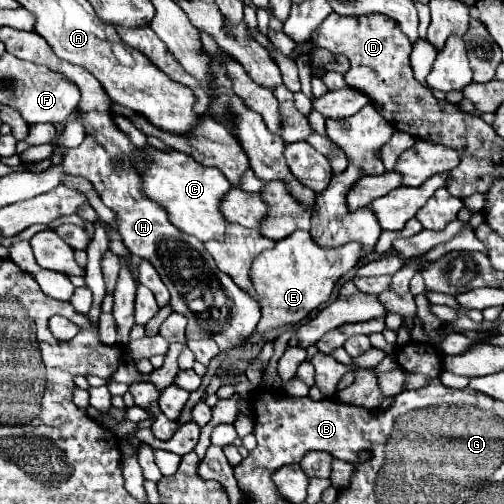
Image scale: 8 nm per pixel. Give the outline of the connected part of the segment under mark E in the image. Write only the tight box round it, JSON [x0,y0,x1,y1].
[252,231,362,333]

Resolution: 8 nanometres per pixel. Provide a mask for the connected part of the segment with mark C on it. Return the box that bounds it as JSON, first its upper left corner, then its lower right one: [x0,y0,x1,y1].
[142,147,232,243]

